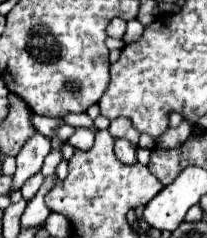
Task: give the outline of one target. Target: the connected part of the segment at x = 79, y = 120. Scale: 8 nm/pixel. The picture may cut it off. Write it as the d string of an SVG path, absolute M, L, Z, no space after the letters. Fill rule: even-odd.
M68 114L66 118L62 118L66 124L70 126L88 126L88 128L94 128L92 120L86 116L86 114Z

